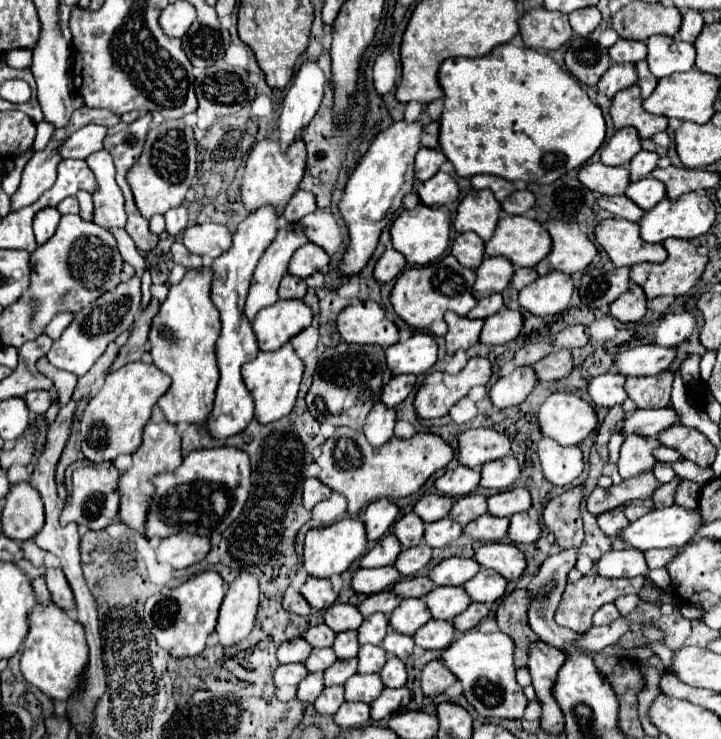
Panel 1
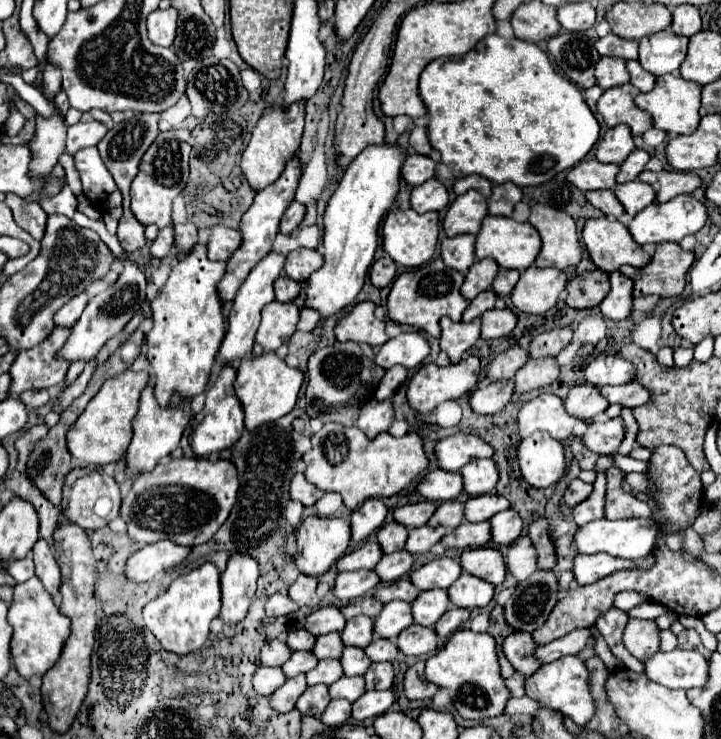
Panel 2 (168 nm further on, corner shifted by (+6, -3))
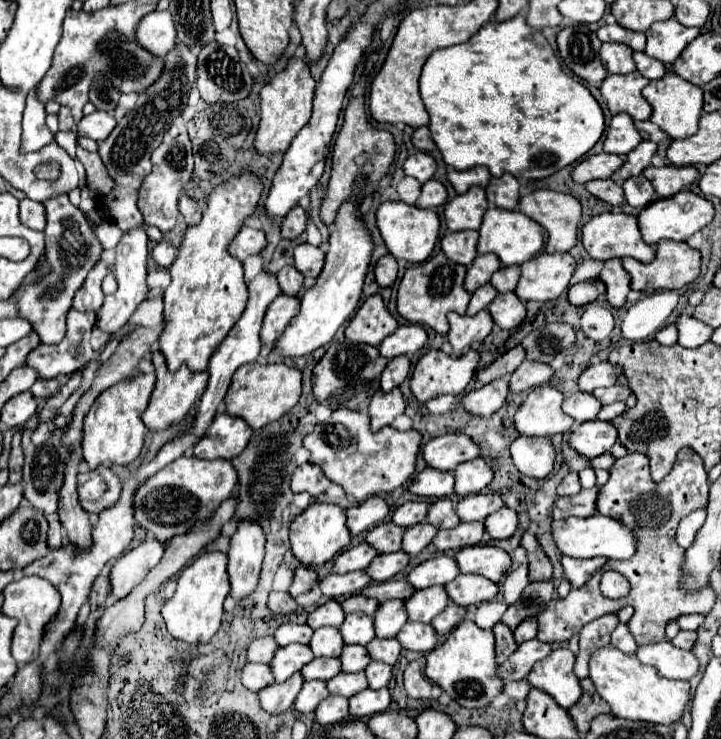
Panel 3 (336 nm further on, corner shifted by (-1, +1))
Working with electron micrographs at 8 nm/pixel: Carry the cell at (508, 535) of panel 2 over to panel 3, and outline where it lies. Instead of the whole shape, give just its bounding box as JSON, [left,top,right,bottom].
[485,506,517,540]

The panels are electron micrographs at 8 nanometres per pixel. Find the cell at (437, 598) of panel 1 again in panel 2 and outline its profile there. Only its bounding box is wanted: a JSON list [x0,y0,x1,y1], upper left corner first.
[412,590,450,628]

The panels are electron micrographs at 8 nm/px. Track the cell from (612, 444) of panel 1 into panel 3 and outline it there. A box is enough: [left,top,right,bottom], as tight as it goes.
[553,488,599,520]

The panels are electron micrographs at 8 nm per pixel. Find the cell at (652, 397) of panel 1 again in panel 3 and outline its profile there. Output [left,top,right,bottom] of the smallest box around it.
[593,386,629,404]

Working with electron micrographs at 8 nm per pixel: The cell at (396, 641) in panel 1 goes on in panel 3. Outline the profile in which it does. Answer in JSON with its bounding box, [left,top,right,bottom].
[365,638,401,666]

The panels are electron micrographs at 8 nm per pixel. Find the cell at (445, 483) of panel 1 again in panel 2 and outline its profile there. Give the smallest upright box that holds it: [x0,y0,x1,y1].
[418,470,464,502]

